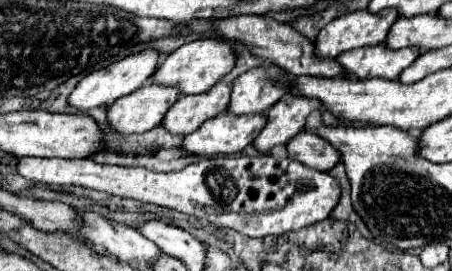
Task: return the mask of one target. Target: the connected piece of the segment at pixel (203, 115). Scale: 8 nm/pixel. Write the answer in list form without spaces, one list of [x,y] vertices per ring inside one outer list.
[[[218,81],[210,91],[206,93],[198,93],[198,95],[182,95],[174,107],[170,107],[170,111],[164,117],[164,125],[170,133],[174,135],[188,135],[192,131],[196,131],[204,121],[208,121],[210,117],[216,117],[218,113],[226,111],[226,103],[230,101],[230,85],[224,81]]]

